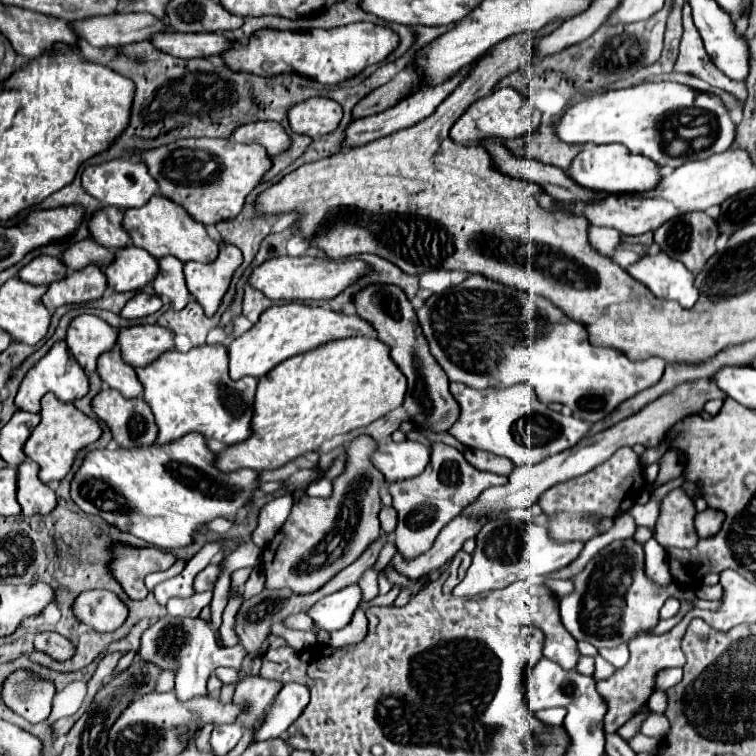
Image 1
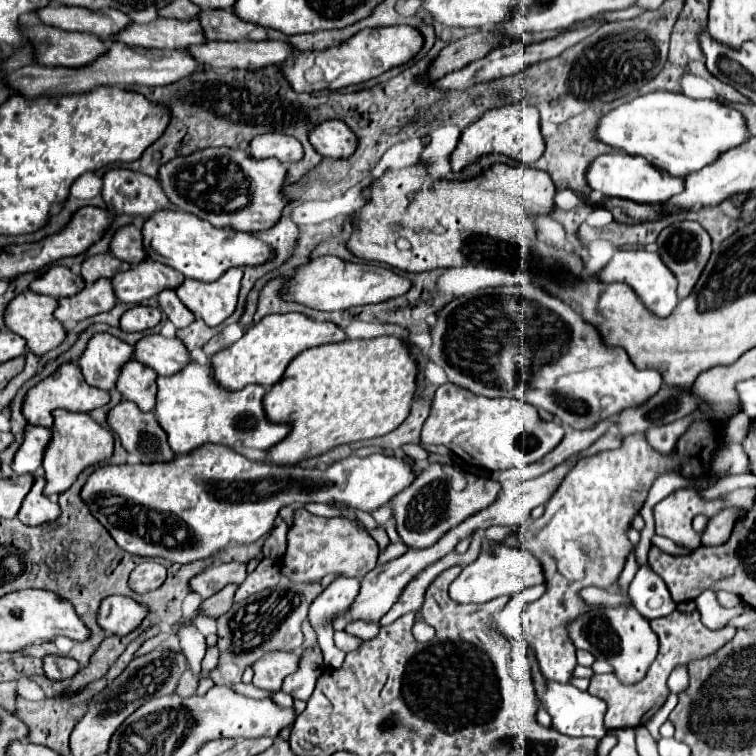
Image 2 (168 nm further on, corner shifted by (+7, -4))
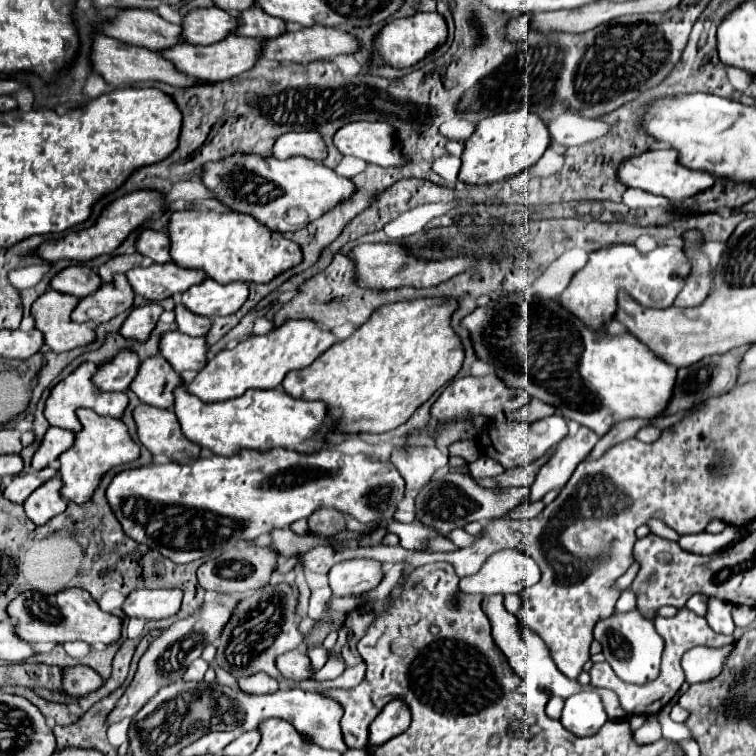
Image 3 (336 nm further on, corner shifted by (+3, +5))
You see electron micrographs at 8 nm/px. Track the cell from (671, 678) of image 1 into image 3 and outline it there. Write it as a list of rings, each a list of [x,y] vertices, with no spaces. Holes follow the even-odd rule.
[[[734,643],[724,647],[698,645],[686,651],[682,657],[682,669],[686,673],[686,681],[700,683],[700,681],[710,681],[718,677],[718,673],[722,673],[724,663],[732,651],[734,651]]]

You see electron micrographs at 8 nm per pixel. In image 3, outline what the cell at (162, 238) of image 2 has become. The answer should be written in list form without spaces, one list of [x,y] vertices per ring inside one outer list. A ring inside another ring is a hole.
[[[176,211],[170,217],[168,233],[172,239],[170,255],[176,265],[202,269],[210,279],[222,285],[232,281],[268,283],[302,261],[298,243],[286,239],[282,233],[266,229],[266,225],[242,213]]]

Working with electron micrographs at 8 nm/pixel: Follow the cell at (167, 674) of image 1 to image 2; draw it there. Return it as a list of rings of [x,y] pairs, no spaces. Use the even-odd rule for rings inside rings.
[[[328,574],[316,584],[294,584],[288,580],[282,580],[278,586],[256,592],[248,596],[242,602],[232,604],[232,608],[218,618],[218,648],[220,648],[220,662],[216,670],[210,672],[201,671],[195,676],[187,669],[179,679],[176,693],[181,697],[189,697],[196,693],[201,678],[210,678],[214,684],[230,686],[240,682],[242,672],[246,666],[252,666],[260,656],[272,650],[296,650],[302,644],[302,630],[300,624],[304,622],[308,614],[308,606],[314,602],[316,596],[324,592],[324,588],[340,574]]]

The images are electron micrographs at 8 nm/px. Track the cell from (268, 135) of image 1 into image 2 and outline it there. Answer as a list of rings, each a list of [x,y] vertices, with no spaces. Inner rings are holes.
[[[260,134],[252,138],[248,150],[254,158],[276,158],[282,164],[298,162],[304,156],[302,144],[286,134]]]

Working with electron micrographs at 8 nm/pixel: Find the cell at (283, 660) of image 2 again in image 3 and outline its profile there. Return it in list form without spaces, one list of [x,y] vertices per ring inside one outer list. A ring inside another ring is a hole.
[[[292,649],[280,655],[276,659],[276,665],[284,675],[284,679],[290,679],[290,681],[308,681],[314,675],[310,659],[300,649]]]

